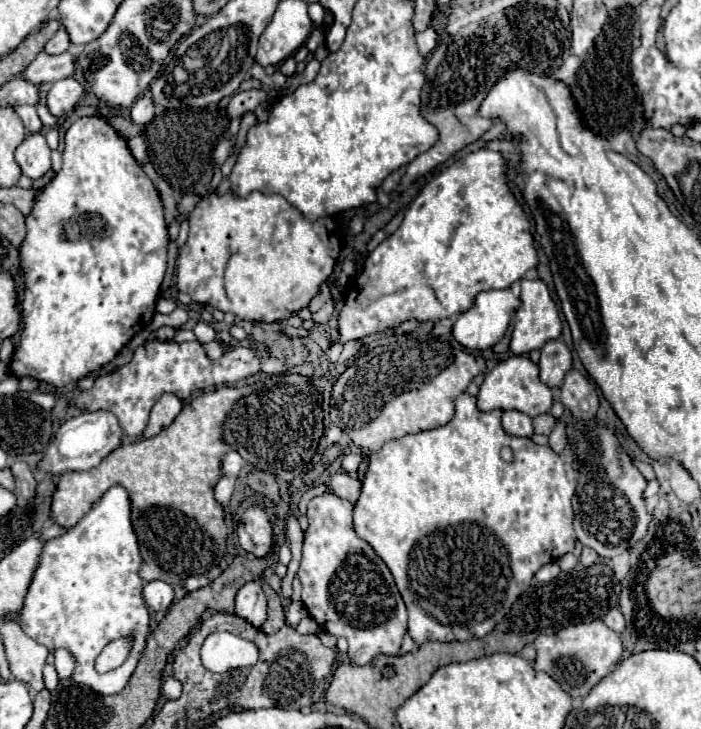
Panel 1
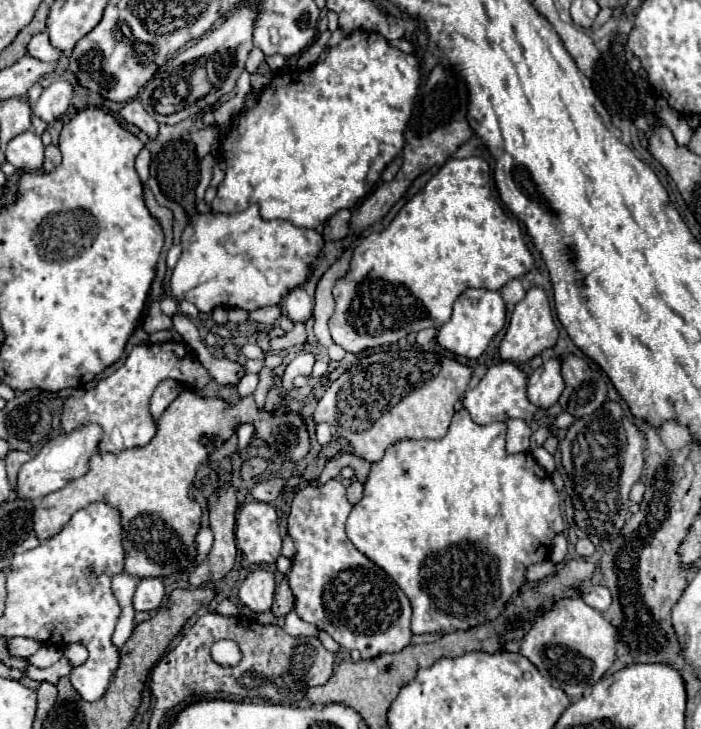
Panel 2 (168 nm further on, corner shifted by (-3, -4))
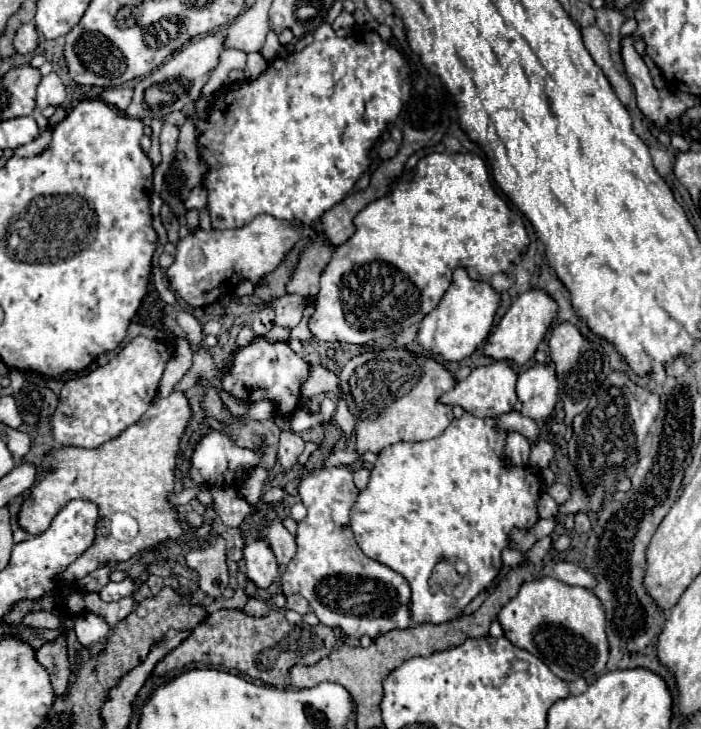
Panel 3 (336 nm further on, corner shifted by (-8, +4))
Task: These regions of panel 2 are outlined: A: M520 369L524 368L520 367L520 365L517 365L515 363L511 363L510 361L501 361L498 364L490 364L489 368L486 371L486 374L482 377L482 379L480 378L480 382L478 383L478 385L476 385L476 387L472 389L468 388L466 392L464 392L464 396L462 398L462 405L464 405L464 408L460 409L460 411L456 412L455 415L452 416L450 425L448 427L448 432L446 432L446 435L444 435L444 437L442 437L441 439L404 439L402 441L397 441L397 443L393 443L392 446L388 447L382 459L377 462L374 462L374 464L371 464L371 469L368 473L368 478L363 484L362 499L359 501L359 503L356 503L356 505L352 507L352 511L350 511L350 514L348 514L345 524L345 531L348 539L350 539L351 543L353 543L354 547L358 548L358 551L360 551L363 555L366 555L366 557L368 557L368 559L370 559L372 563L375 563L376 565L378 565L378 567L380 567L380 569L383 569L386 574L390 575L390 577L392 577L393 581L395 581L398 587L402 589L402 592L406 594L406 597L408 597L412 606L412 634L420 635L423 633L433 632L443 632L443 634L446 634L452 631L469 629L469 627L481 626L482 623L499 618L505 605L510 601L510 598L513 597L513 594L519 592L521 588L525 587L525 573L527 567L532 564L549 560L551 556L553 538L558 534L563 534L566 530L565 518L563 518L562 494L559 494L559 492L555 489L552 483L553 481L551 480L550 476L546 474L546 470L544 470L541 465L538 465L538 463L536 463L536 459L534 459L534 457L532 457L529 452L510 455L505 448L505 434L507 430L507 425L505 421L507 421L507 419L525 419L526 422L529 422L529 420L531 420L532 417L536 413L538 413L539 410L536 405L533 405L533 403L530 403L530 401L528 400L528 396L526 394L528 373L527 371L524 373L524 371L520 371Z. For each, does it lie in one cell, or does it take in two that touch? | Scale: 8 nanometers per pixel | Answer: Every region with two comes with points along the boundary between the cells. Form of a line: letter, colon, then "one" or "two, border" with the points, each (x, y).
A: two, border (463, 409), (479, 424), (488, 424), (495, 421), (504, 422)

